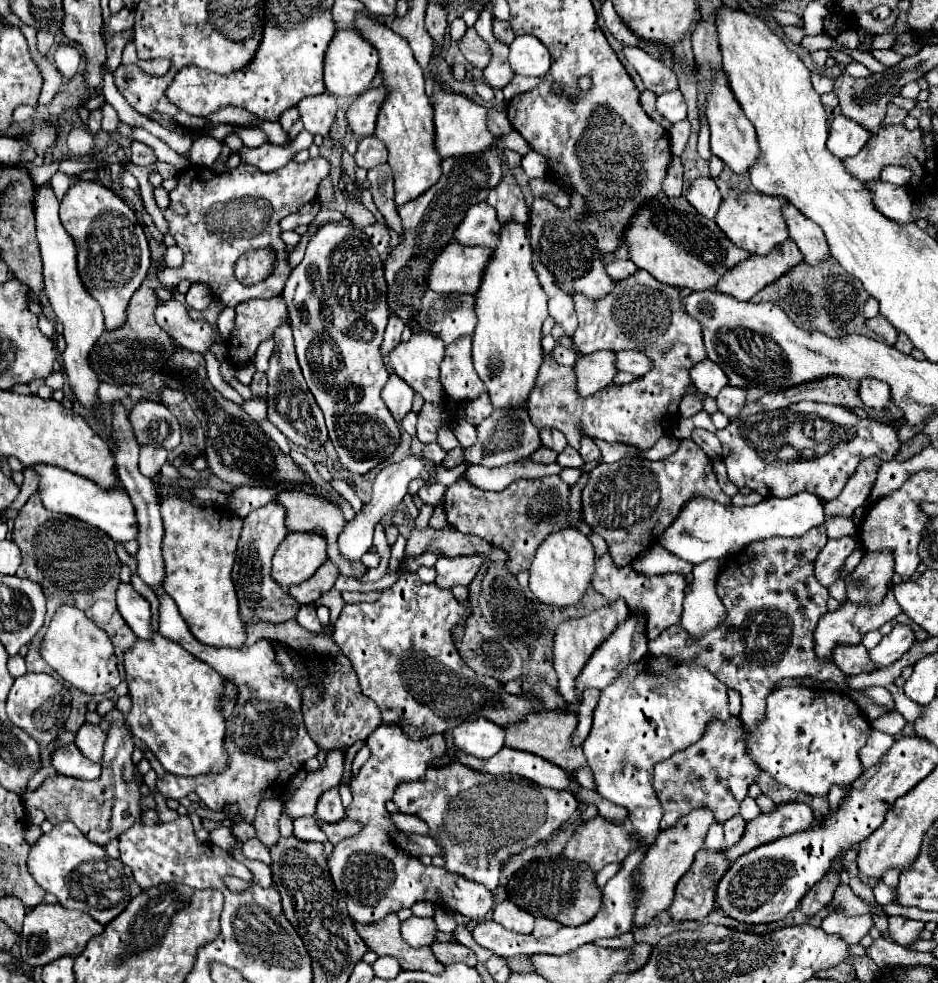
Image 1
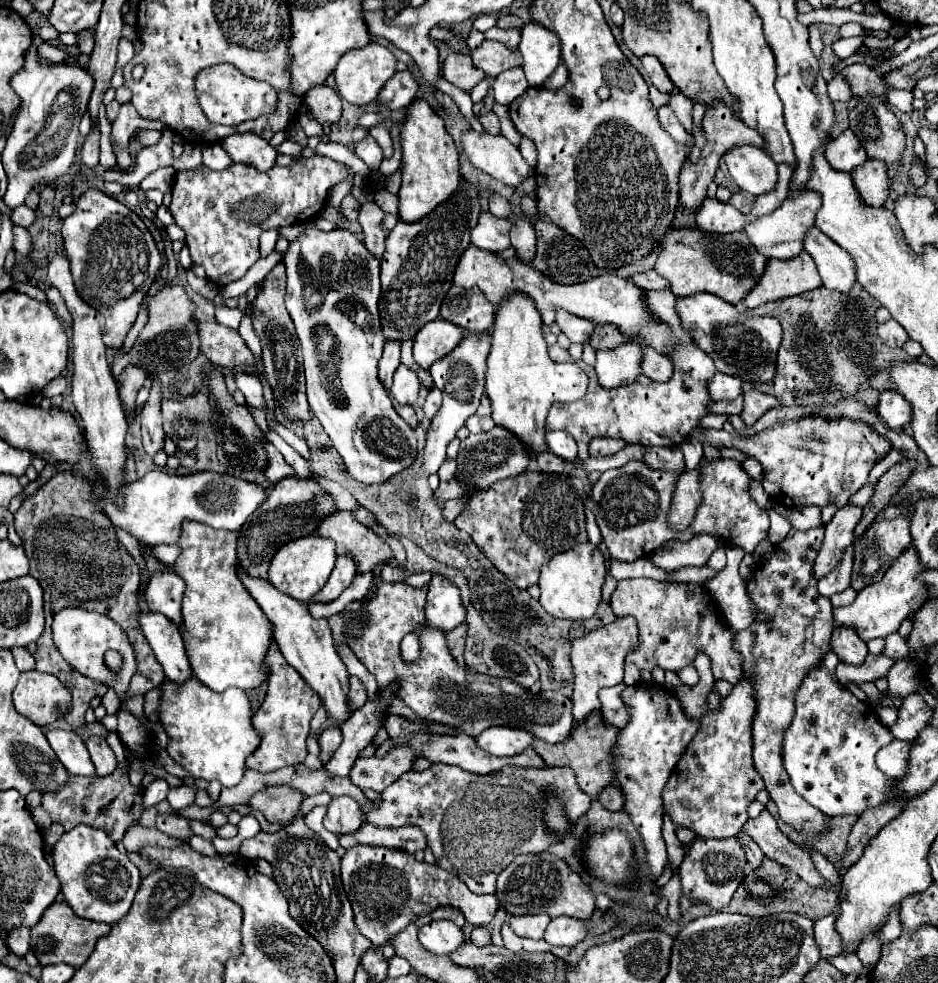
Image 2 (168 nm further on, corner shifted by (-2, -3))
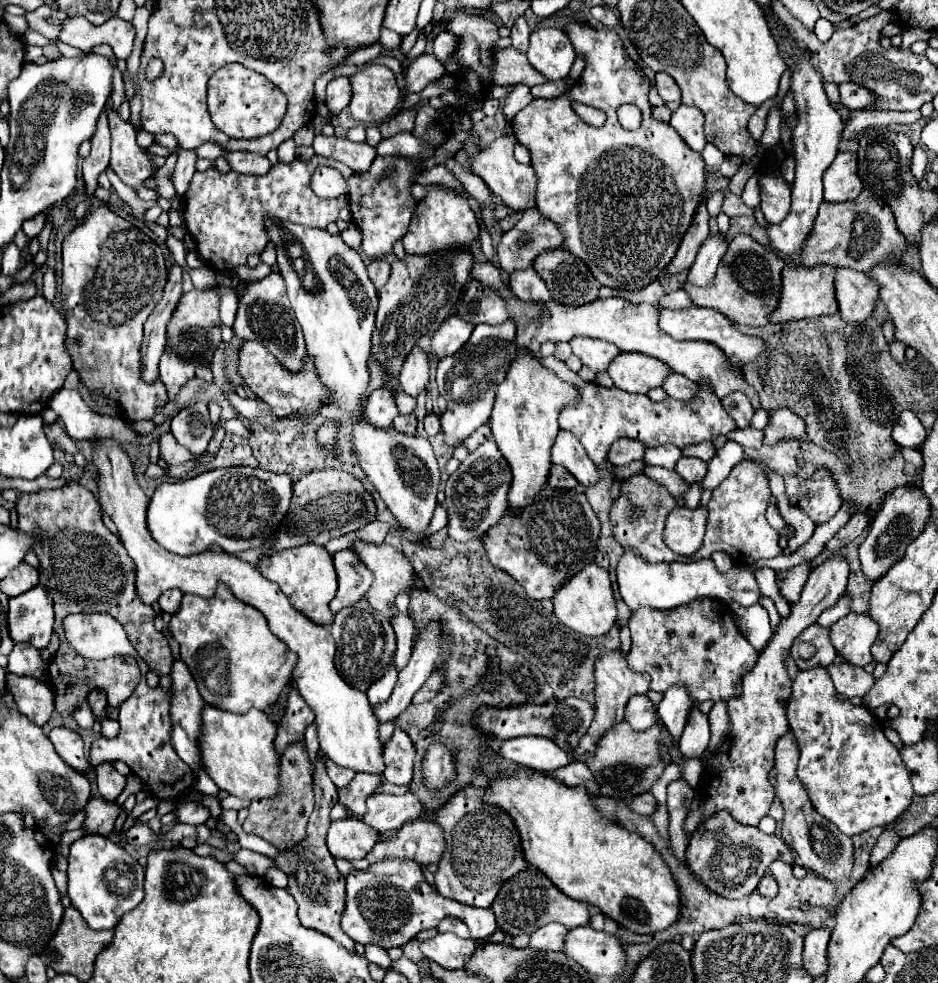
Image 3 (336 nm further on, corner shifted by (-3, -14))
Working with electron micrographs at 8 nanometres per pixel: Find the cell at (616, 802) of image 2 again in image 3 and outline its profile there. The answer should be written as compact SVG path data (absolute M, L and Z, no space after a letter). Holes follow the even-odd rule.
M642 793L642 795L634 797L634 799L628 803L628 807L630 807L634 813L638 813L638 815L648 817L648 815L654 813L654 809L656 809L656 799L652 797L652 793Z

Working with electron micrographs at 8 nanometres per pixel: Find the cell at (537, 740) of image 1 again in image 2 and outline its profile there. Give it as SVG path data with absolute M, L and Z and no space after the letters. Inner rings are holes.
M593 712L585 724L575 726L575 732L571 734L569 740L565 740L561 744L547 744L537 738L533 744L533 750L543 758L543 762L547 766L573 768L577 774L579 788L583 792L587 792L589 796L597 796L597 794L601 794L603 788L607 788L615 782L615 768L611 768L609 750L615 746L617 734L619 734L619 728L607 728L607 724L603 724L603 716L599 716L599 712Z

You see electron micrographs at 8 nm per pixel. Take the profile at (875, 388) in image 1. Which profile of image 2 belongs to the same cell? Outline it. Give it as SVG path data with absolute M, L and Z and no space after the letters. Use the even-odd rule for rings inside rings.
M887 390L881 394L877 410L883 422L893 430L899 430L911 424L911 404L907 404L907 400L903 400L903 396L895 390Z

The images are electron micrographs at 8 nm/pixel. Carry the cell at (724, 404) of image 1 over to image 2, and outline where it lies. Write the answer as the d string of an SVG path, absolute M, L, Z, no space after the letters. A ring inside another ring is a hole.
M747 390L743 404L745 406L743 406L741 418L747 426L753 426L759 420L759 416L763 416L767 410L779 406L779 400L771 394L763 394L759 390Z

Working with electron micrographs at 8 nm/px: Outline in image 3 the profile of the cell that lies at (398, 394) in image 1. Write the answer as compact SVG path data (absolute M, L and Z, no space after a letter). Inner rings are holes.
M414 347L400 371L400 389L406 395L418 397L428 383L428 353Z

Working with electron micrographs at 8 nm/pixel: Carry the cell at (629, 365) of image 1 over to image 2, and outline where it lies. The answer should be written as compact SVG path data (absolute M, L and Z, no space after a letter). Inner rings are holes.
M645 348L643 358L643 374L655 382L667 382L673 376L673 364L667 356L655 352L653 348Z

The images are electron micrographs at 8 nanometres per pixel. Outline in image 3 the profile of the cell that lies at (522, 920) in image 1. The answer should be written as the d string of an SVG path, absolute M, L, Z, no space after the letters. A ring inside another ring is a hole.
M548 923L530 935L528 947L536 951L562 951L566 931L568 929L560 923Z

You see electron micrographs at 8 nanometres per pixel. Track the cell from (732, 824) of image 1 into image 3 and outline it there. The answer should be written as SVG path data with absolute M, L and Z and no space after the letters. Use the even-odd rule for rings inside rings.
M766 871L766 875L760 879L760 883L758 883L758 893L764 895L766 899L774 899L774 897L776 897L778 885L776 885L776 879L770 875L770 871Z

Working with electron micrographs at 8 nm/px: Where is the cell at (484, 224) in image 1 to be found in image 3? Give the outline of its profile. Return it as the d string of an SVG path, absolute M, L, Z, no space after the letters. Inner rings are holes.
M538 207L524 211L522 219L502 235L496 253L498 263L506 273L516 269L526 269L534 263L536 255L546 249L556 249L562 245L562 235L558 227L546 219Z

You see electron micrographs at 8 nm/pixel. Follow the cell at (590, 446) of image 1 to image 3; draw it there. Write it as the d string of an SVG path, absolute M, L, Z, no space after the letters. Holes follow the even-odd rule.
M618 439L618 441L610 447L610 451L608 451L608 463L614 465L614 467L618 467L618 465L628 465L630 461L642 459L644 449L646 449L644 445L632 441L632 439Z

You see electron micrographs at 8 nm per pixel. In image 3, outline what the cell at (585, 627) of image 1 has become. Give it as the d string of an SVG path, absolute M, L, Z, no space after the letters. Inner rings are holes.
M620 649L600 655L600 659L596 659L596 663L594 663L594 719L592 719L588 733L578 741L574 755L592 751L596 741L600 739L600 735L604 735L604 731L608 731L608 727L612 727L614 723L622 721L624 703L628 701L628 697L632 697L636 693L646 693L646 691L648 691L648 675L632 671L628 667L626 655Z

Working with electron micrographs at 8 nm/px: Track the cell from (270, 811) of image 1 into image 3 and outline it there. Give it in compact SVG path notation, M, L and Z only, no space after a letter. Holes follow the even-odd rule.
M296 743L296 745L288 747L282 753L282 761L280 761L278 795L274 795L270 799L254 799L252 801L252 805L248 809L248 819L242 825L244 831L254 833L280 849L288 849L288 847L294 847L296 843L300 843L300 839L304 839L304 835L306 835L306 823L308 823L308 817L314 807L312 771L314 771L314 767L308 761L304 743Z

